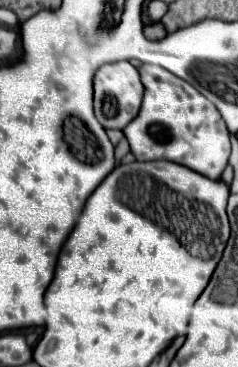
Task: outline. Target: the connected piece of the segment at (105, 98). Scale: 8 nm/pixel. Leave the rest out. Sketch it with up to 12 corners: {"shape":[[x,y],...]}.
{"shape":[[130,62],[96,70],[94,114],[106,130],[136,118],[144,94]]}

